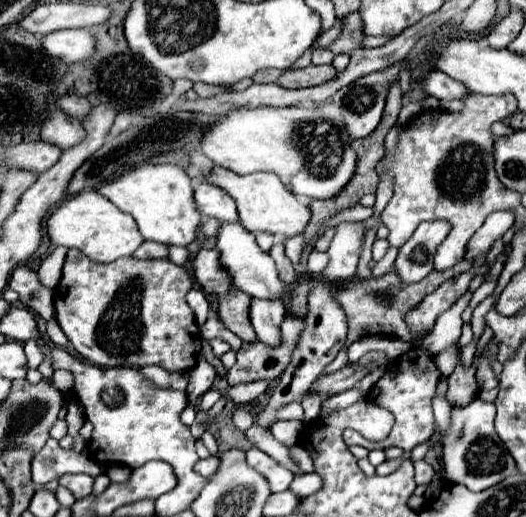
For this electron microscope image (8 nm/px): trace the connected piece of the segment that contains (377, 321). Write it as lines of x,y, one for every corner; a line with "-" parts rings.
462,260
456,266
452,266
450,270
444,272
430,272
424,280
416,282
416,284
404,284
404,280
400,280
400,276
392,270
382,278
370,278
368,282
354,278
352,284
342,284
336,288
336,298
342,304
346,316
348,316
348,340
346,344
352,344
354,340
358,340
360,336
372,336
372,334
388,334
388,336
398,336
406,342
412,340
412,332
408,332
408,324
404,324
404,316
406,312
410,312
412,308
416,308
416,304
420,304
420,300
424,296
428,296
430,292
434,292
442,282
450,280
452,276
470,270
472,262
470,260

